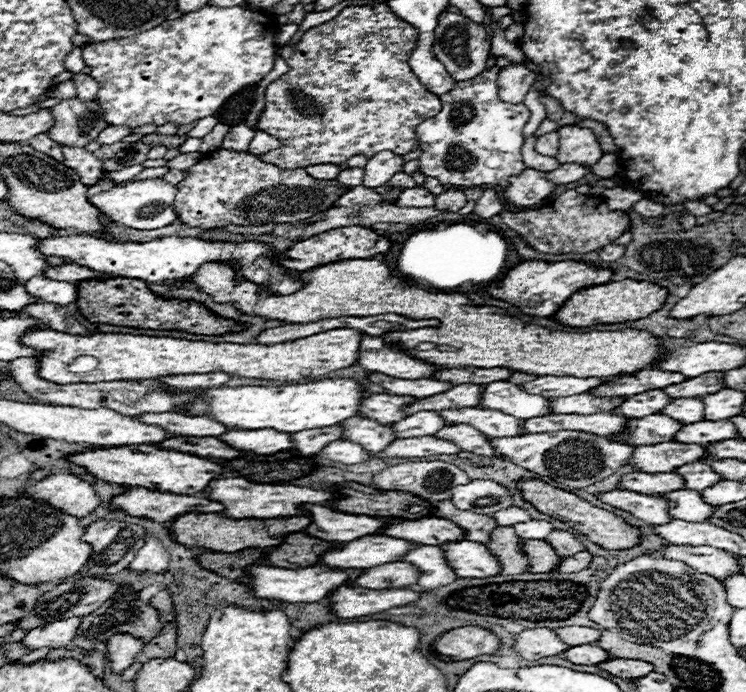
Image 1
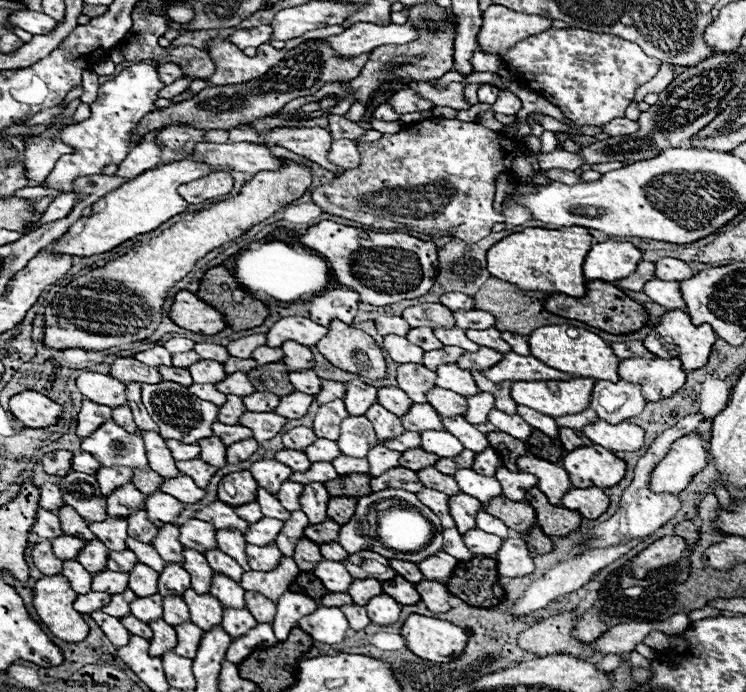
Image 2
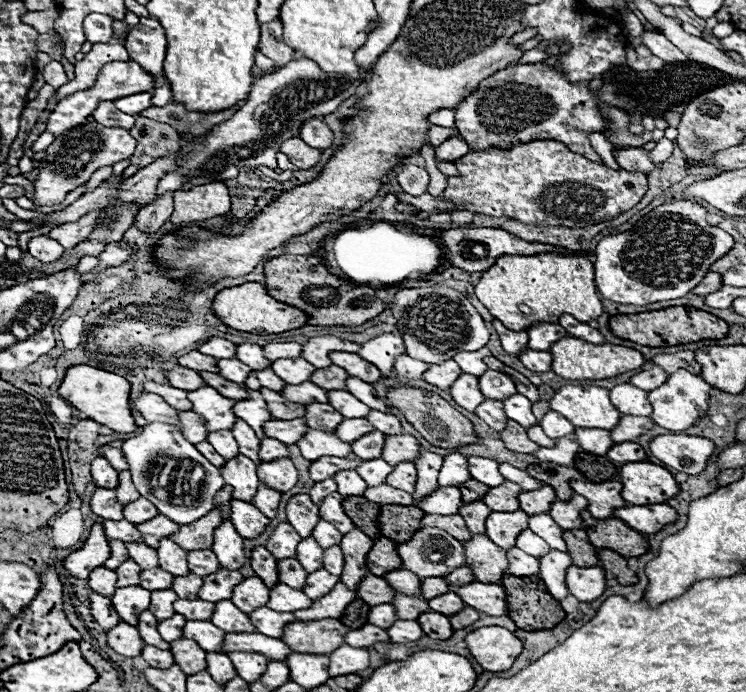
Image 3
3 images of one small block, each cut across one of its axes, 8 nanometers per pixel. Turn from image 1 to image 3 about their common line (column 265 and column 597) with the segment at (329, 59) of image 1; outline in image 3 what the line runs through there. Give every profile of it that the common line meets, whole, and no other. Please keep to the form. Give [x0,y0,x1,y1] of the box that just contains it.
[456,62,642,162]

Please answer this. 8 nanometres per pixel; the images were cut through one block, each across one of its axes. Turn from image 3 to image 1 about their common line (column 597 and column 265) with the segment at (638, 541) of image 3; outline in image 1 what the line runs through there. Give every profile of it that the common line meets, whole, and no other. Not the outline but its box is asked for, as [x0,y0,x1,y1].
[168,514,310,552]

